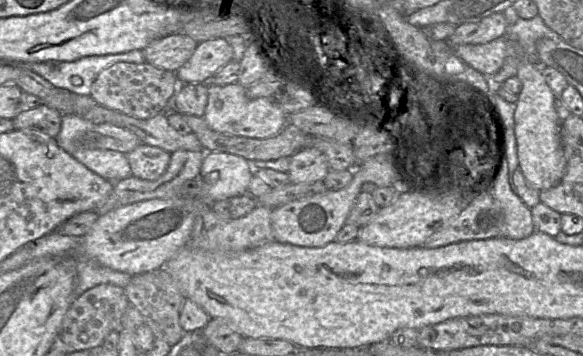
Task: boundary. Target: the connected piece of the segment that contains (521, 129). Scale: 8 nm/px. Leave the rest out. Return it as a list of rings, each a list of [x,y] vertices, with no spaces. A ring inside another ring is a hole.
[[[523,50],[516,76],[521,82],[521,91],[514,112],[514,134],[518,167],[528,184],[538,191],[549,190],[560,183],[566,158],[561,141],[561,122],[554,108],[555,94],[546,83],[541,64],[531,63]]]

